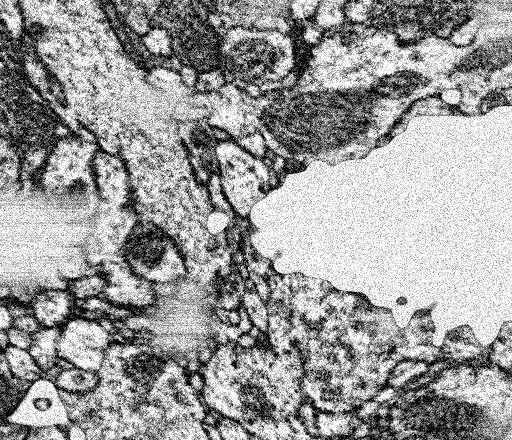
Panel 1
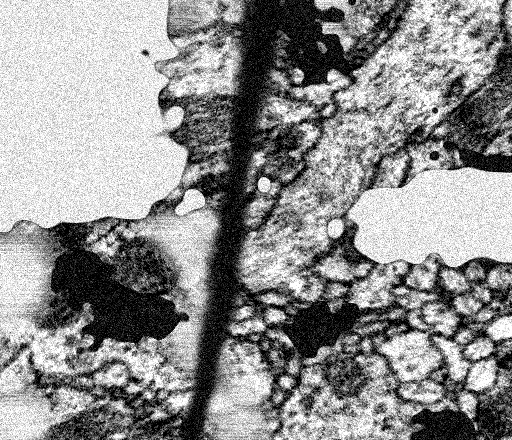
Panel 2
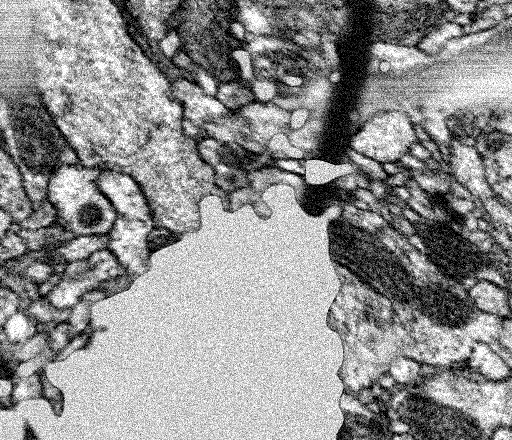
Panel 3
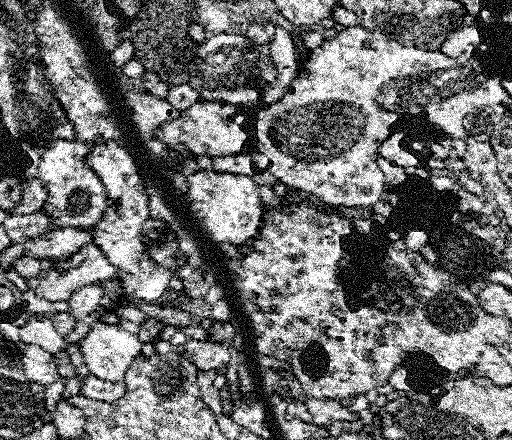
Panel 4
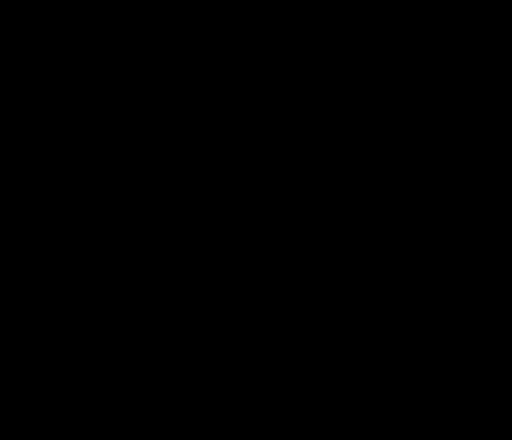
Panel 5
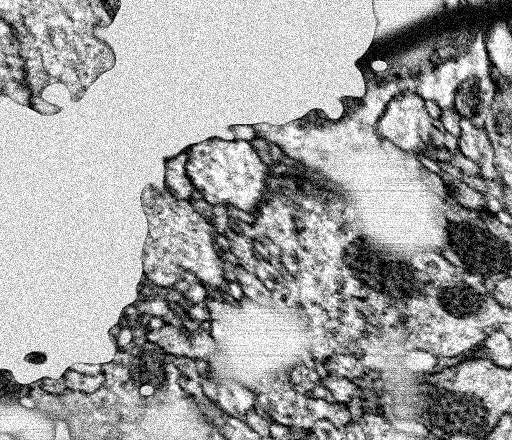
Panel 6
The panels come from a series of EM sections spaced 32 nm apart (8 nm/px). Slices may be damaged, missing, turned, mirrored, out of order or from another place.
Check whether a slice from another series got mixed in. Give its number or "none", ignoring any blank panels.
none

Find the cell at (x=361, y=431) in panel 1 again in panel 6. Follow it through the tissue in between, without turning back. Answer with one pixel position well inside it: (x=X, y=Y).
(x=342, y=390)

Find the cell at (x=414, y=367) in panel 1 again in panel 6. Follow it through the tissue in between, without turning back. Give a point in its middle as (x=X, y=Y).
(x=415, y=362)

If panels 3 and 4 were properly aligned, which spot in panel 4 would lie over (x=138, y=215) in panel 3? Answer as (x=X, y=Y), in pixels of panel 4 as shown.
(x=132, y=201)

